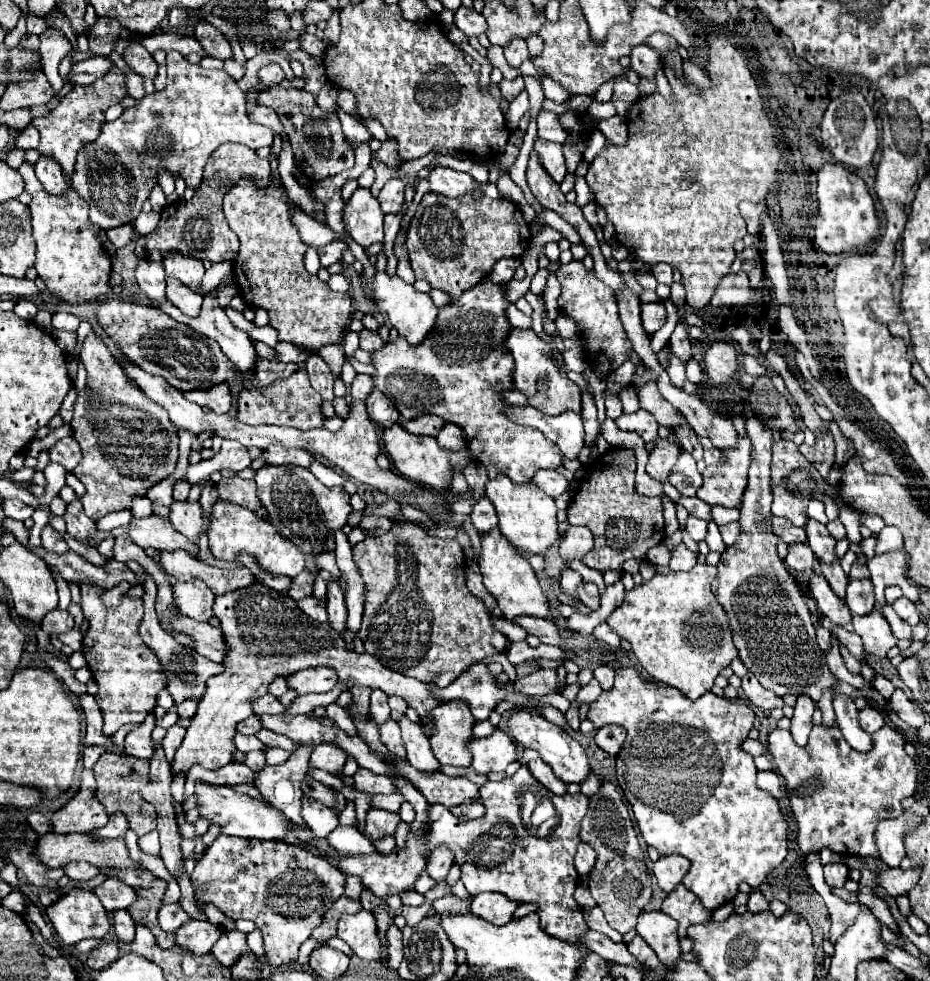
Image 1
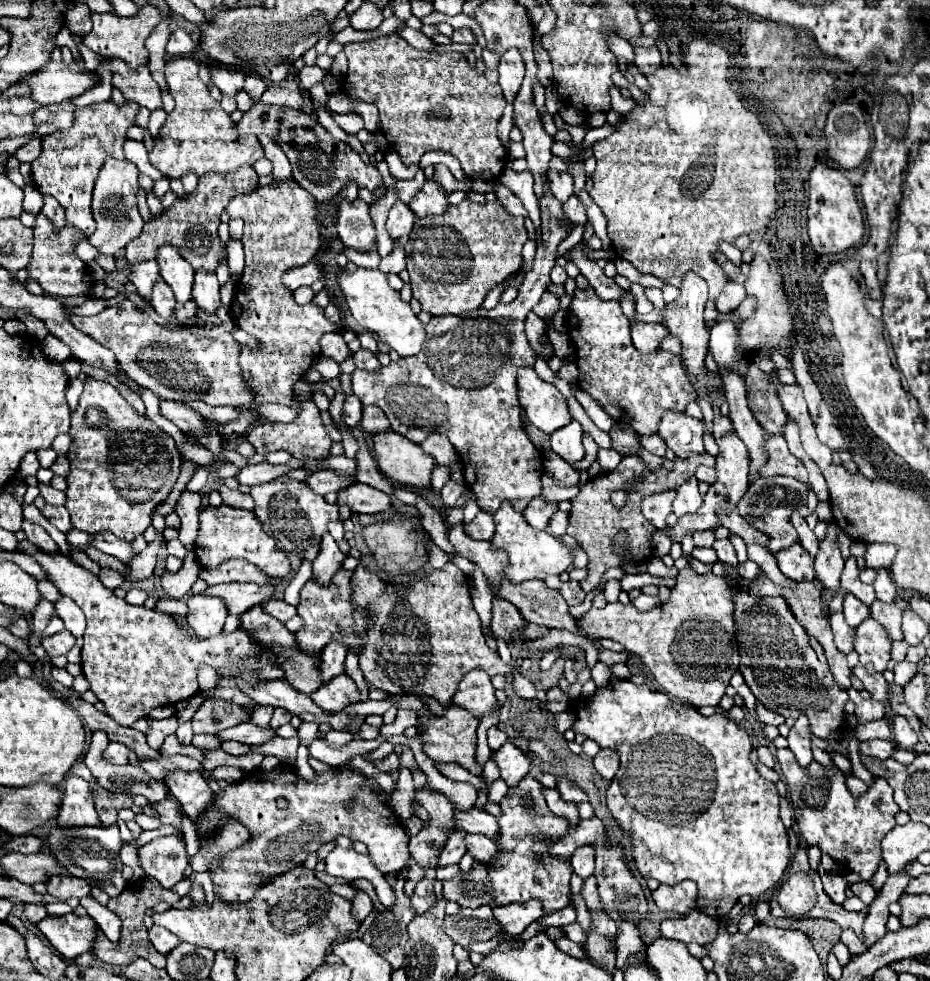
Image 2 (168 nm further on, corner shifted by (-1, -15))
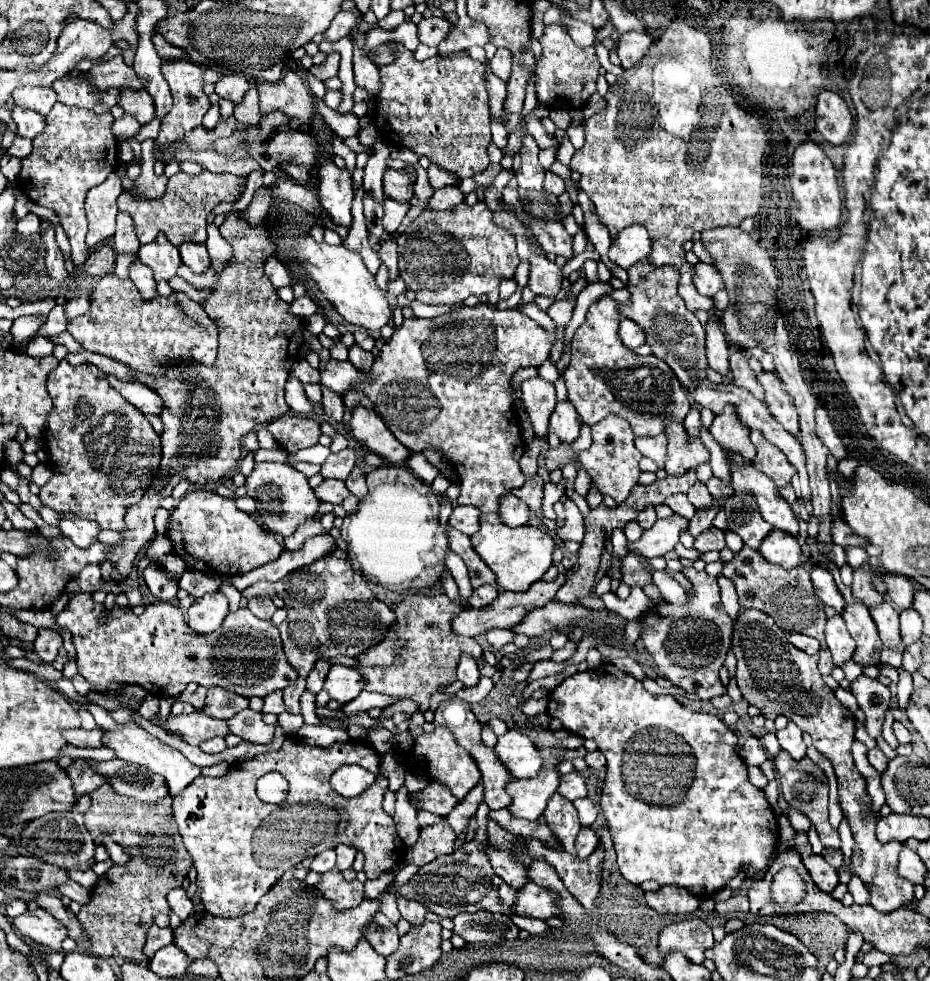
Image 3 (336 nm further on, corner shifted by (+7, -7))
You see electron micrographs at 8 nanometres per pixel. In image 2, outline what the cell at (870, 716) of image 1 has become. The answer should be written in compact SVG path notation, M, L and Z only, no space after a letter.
M880 738L864 740L864 742L860 742L860 752L866 752L866 754L870 754L874 758L880 758L880 760L886 760L894 752L894 742L880 740Z

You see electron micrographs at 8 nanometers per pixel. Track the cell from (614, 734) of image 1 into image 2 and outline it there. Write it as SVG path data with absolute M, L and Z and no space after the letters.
M602 748L596 756L594 756L594 768L608 780L614 778L616 770L620 766L620 756L616 750L612 748Z

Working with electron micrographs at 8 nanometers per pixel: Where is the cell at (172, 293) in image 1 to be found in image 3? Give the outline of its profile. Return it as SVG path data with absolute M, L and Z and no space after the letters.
M138 258L130 264L128 268L128 274L130 274L130 280L134 282L134 286L138 288L138 292L142 296L146 296L146 300L150 296L156 296L156 280L150 272L150 268L146 268L146 264L142 264Z

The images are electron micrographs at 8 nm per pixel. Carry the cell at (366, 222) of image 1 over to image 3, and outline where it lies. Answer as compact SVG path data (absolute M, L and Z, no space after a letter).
M320 156L320 166L316 172L318 196L324 210L340 226L350 226L352 222L352 174L346 168L338 168L330 156Z

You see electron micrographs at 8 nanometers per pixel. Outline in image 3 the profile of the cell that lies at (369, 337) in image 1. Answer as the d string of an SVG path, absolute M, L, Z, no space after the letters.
M352 346L350 348L350 358L348 358L358 370L362 370L362 372L368 372L370 368L372 368L372 362L374 362L374 356L372 356L372 352L366 352L366 350L362 350L360 346Z

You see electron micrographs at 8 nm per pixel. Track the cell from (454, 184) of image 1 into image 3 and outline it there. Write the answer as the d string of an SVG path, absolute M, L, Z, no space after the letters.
M386 168L384 172L384 194L386 198L398 200L398 202L410 202L412 198L412 186L408 184L408 172L406 170L392 170Z

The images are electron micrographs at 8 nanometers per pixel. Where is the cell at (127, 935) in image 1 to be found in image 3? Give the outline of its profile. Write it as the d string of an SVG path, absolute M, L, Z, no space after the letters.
M68 878L64 884L60 884L58 890L60 890L62 896L68 896L70 900L76 900L78 904L86 904L86 900L90 898L90 896L88 896L90 892L88 892L84 886L80 886L78 882L74 882L72 878Z

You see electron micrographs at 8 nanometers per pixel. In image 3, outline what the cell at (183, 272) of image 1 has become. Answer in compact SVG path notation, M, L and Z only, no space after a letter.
M158 234L154 242L140 246L138 260L152 268L156 280L170 280L178 266L182 264L178 256L178 248L166 240L166 236Z

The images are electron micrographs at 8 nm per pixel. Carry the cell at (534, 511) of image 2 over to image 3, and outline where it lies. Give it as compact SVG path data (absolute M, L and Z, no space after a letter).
M506 494L502 496L500 500L500 506L498 506L498 516L500 520L506 524L506 526L524 526L528 524L530 516L532 516L532 510L520 500L516 498L514 494Z

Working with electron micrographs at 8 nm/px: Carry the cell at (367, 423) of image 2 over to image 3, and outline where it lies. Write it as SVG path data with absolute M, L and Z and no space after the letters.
M348 390L348 392L344 392L344 394L342 394L342 400L344 400L344 406L346 406L348 410L352 410L354 406L372 408L372 404L370 404L370 400L366 398L366 394L364 394L364 392L354 392L354 390Z

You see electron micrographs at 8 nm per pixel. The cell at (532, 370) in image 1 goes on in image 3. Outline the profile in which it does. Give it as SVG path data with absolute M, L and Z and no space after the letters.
M538 376L522 382L520 390L522 390L522 400L526 406L526 412L530 414L530 420L534 424L536 436L544 438L548 432L550 414L556 406L556 390L550 382L546 382Z

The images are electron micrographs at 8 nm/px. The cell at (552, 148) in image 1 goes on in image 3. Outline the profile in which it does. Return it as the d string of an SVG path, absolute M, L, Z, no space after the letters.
M546 172L546 178L544 178L544 190L548 194L554 194L554 196L560 196L566 192L566 184L560 176L552 174L552 172Z

